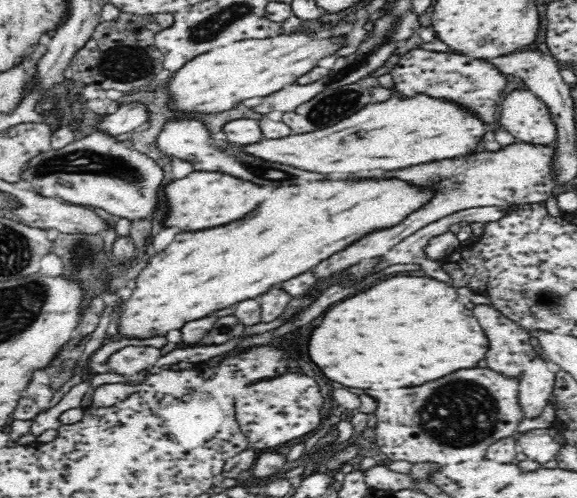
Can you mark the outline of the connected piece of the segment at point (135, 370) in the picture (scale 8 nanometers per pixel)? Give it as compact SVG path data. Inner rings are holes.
M128 345L113 353L107 360L112 373L137 378L143 374L146 367L157 365L162 357L160 348L147 345Z

